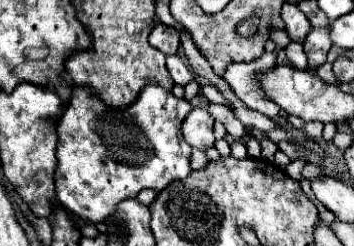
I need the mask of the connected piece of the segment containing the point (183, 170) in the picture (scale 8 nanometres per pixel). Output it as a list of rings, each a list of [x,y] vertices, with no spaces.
[[[76,85],[72,89],[70,103],[66,105],[62,119],[58,121],[58,171],[56,171],[56,199],[60,205],[90,221],[106,221],[114,207],[130,197],[136,197],[142,189],[154,189],[162,191],[166,185],[170,185],[176,179],[184,179],[190,175],[190,153],[192,147],[184,141],[180,133],[180,125],[184,117],[190,113],[192,105],[186,99],[174,97],[170,91],[162,89],[160,85],[146,85],[134,103],[114,109],[106,107],[102,99],[94,93],[92,87]]]

